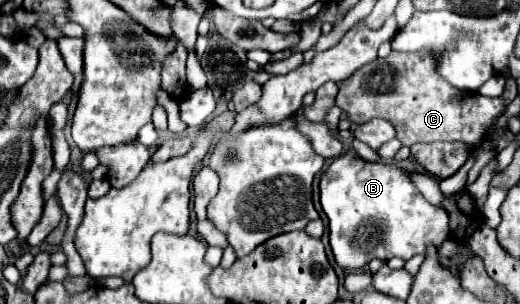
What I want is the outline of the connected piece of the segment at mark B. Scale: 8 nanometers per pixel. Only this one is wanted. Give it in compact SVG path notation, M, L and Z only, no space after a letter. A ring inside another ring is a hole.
M352 153L338 155L330 163L330 167L322 173L320 201L322 201L324 213L328 215L328 221L330 221L328 229L330 229L330 245L334 251L334 259L344 269L360 269L360 267L368 265L372 259L382 259L382 261L388 261L392 257L410 259L416 253L424 253L428 243L438 247L450 235L448 213L440 207L430 205L422 197L422 193L416 189L414 181L410 179L410 173L404 167L398 167L394 163L392 165L370 163Z

